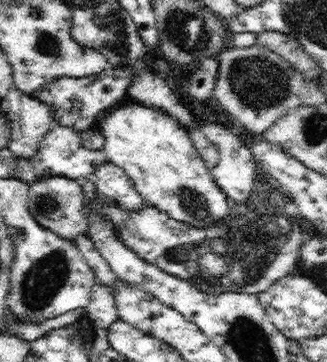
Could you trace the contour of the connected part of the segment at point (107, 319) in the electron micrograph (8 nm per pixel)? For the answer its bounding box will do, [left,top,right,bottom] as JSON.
[86,284,119,330]

